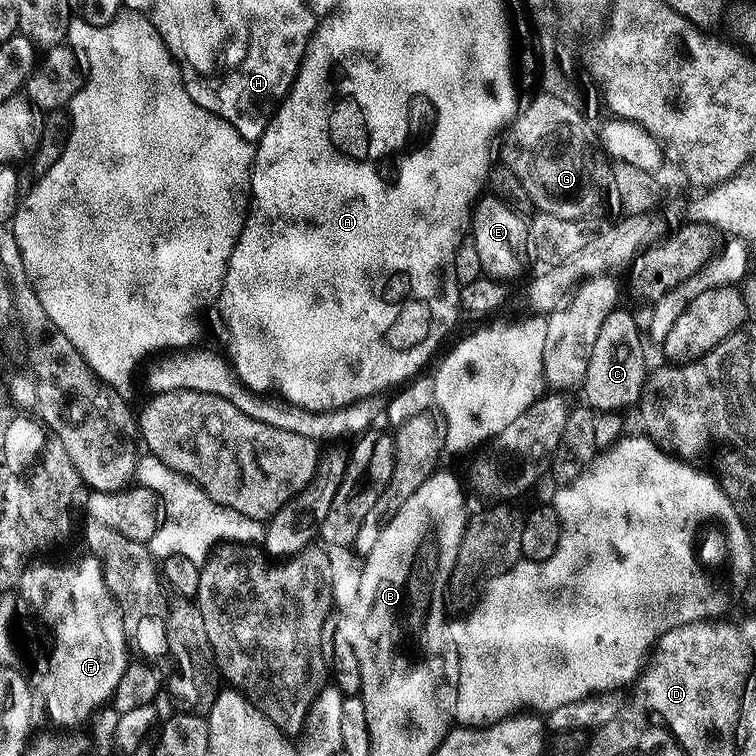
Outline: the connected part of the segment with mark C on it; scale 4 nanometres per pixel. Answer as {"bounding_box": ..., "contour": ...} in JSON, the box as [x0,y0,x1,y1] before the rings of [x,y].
{"bounding_box":[582,310,646,413],"contour":[[[621,310],[610,312],[598,330],[598,336],[590,350],[589,365],[586,366],[586,374],[582,385],[584,392],[583,403],[596,412],[619,413],[622,408],[628,408],[640,399],[640,391],[644,388],[646,379],[646,367],[644,368],[644,356],[640,353],[640,328],[632,316],[627,316]]]}

